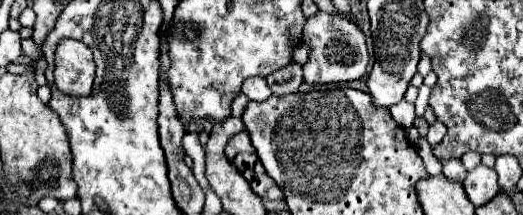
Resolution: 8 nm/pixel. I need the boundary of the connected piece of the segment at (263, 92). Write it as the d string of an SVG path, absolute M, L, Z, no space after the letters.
M251 77L243 83L243 93L251 99L251 101L265 101L271 97L269 85L265 81L265 77Z

